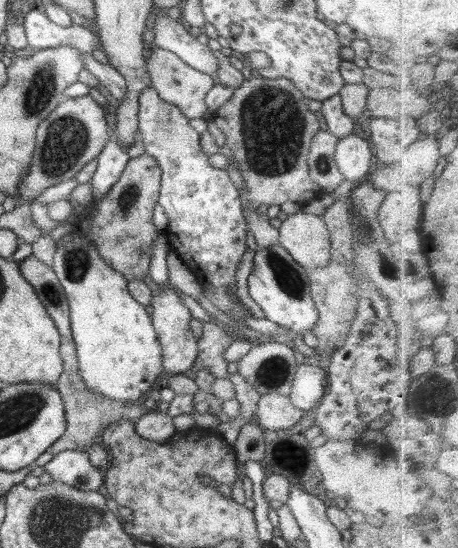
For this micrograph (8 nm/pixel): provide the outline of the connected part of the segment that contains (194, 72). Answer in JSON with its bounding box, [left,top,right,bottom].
[146,47,215,118]

